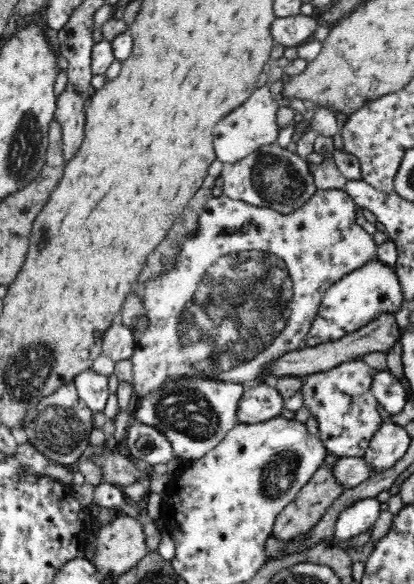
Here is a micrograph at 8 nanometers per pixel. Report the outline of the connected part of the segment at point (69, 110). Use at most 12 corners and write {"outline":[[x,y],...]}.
{"outline":[[73,83],[57,97],[65,160],[81,146],[88,97]]}

